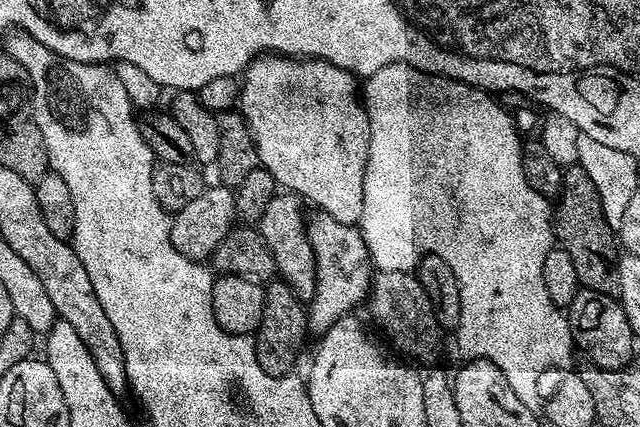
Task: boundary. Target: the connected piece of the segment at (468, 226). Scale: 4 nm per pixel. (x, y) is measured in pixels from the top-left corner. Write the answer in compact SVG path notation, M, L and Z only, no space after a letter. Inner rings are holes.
M390 63L381 69L377 69L377 73L366 76L365 82L361 87L361 102L367 109L369 117L369 157L365 165L365 189L363 190L363 218L361 220L361 230L363 232L363 240L367 246L367 252L371 254L371 262L375 271L410 271L414 272L419 266L419 260L424 255L430 253L441 257L449 265L449 269L453 269L453 273L457 277L457 285L461 293L461 313L459 314L459 326L457 334L459 334L459 351L470 359L488 359L505 373L505 378L509 381L510 388L520 397L525 405L531 408L538 408L541 403L541 395L539 399L539 382L543 379L543 374L550 367L563 367L571 359L571 351L573 352L573 340L571 337L571 325L568 316L564 314L557 304L549 297L549 289L545 289L545 277L543 276L543 266L545 265L545 257L551 252L553 246L553 207L544 195L539 195L537 189L533 189L533 185L529 185L529 181L525 181L525 169L521 169L521 153L523 152L523 143L521 142L520 132L515 130L510 115L507 114L506 106L494 103L492 96L486 90L478 87L470 87L467 83L457 83L454 79L446 78L442 75L429 75L426 71L419 71L415 67L410 67L408 63Z

